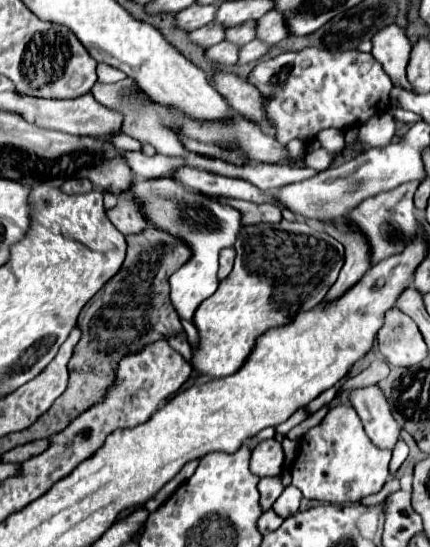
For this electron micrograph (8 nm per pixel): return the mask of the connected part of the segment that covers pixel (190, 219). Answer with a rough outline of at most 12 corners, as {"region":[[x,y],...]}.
{"region":[[172,177],[122,193],[190,245],[170,277],[180,319],[218,289],[242,213]]}

